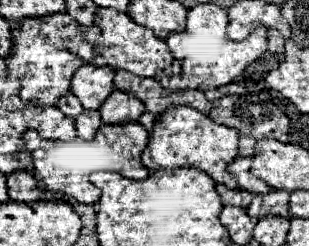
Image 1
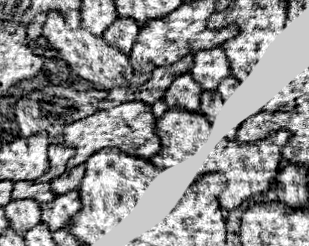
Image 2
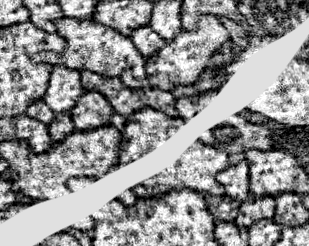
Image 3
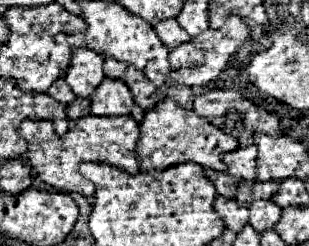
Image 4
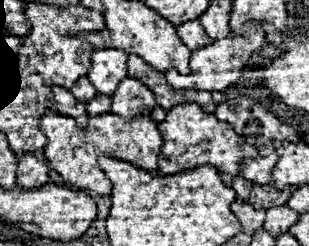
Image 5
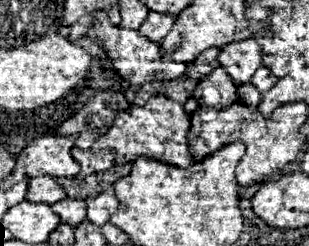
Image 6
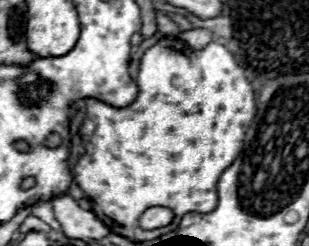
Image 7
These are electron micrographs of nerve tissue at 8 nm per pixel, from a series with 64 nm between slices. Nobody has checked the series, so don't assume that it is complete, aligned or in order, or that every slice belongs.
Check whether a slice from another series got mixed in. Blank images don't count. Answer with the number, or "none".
7

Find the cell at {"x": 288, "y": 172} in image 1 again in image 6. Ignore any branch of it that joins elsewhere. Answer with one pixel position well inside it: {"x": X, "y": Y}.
{"x": 48, "y": 155}

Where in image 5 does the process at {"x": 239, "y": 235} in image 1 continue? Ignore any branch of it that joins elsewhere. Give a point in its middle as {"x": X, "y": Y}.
{"x": 251, "y": 219}

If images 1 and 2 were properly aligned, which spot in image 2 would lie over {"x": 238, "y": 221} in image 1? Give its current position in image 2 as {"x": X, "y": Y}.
{"x": 56, "y": 210}

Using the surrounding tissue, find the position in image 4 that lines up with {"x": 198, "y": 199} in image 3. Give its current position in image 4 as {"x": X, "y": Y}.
{"x": 202, "y": 175}

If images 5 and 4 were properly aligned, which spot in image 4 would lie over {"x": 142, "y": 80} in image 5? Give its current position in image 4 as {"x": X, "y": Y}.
{"x": 118, "y": 77}

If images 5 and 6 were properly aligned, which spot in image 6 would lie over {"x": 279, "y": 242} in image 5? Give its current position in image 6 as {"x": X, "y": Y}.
{"x": 68, "y": 237}

